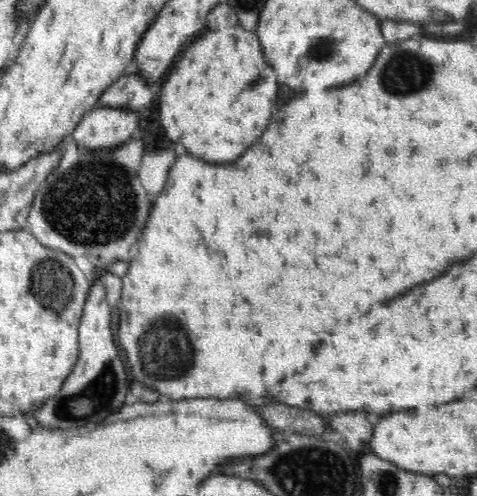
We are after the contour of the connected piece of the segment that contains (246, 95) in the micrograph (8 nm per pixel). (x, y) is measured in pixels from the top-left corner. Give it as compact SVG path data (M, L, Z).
M240 26L206 32L174 62L174 70L168 78L170 80L163 80L157 90L156 105L160 106L160 124L164 126L170 140L184 144L190 154L200 156L206 162L220 164L236 160L264 132L272 116L272 106L278 100L278 80L262 56L258 36Z

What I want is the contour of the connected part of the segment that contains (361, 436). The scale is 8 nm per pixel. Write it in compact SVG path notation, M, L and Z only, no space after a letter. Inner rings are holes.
M340 412L330 418L328 426L334 432L339 432L344 443L354 450L368 446L372 438L372 424L366 412Z

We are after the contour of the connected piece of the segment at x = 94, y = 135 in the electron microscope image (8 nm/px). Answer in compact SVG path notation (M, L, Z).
M96 107L80 119L71 138L84 150L114 148L138 132L138 116L139 112L123 108Z

